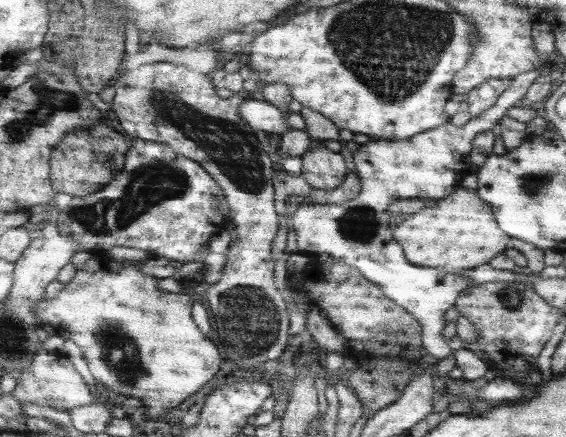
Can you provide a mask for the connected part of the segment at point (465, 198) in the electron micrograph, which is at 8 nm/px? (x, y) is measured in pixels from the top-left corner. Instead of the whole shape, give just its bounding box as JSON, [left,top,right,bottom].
[392,183,509,275]

